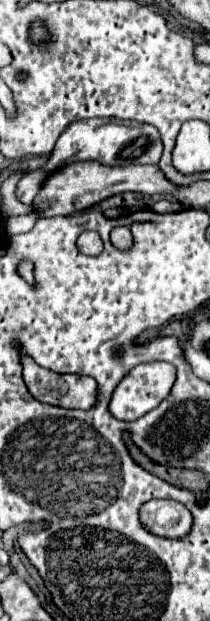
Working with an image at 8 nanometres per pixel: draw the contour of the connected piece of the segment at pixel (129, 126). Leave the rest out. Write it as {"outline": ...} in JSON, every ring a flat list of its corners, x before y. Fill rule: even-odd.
{"outline":[[83,119,83,121,75,121,73,125,69,125,69,129,59,137,49,161,37,169,31,171,27,177,23,177,17,183,17,199,25,205,29,205,33,201,33,197,37,195,37,191,43,185,43,179,49,171,55,171,67,163,75,163,75,161,101,161,105,165,131,165,131,163,139,163,139,165,157,165,159,159,163,155,163,141,159,131,153,125,145,127,133,127,133,123,119,123,113,119]]}

